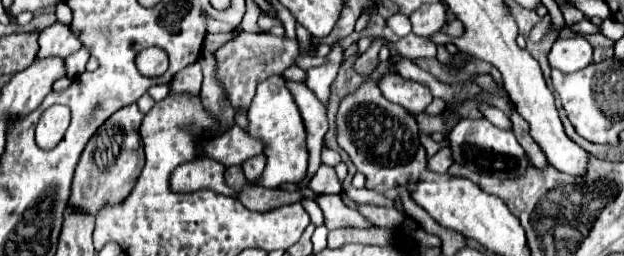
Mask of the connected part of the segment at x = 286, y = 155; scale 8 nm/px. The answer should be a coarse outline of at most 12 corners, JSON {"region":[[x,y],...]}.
{"region":[[281,76],[257,86],[247,134],[261,138],[261,186],[305,178],[309,150]]}

